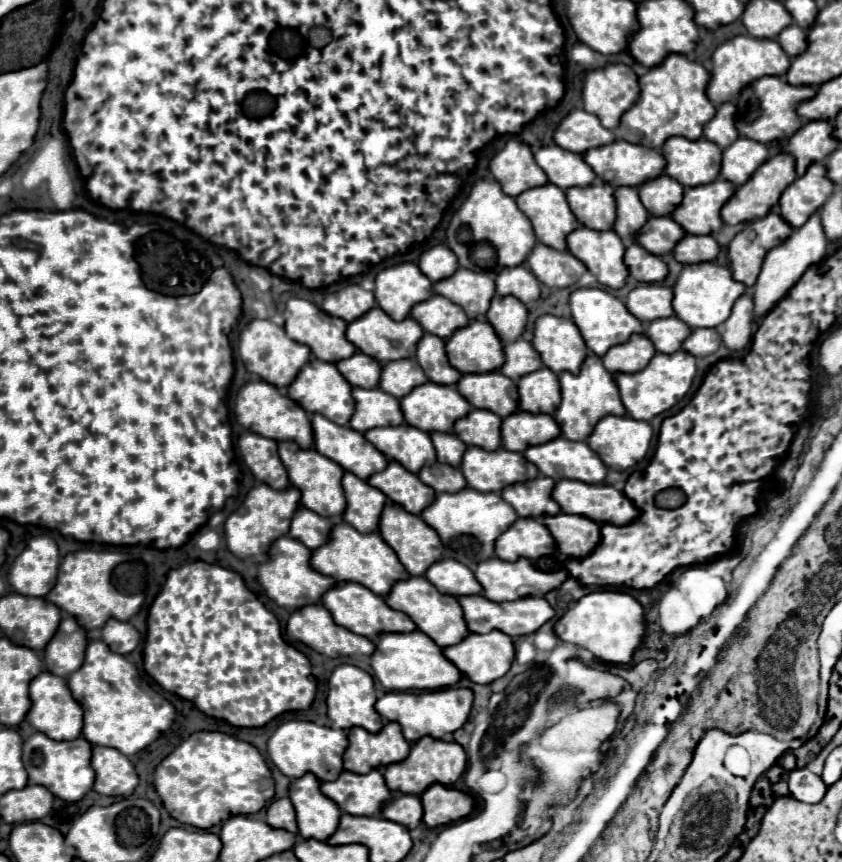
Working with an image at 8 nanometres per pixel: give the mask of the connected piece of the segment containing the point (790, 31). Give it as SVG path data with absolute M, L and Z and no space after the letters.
M788 25L786 29L780 31L780 35L776 37L776 41L780 43L780 47L786 51L788 57L796 57L796 53L804 51L806 45L806 33L798 27L798 25Z

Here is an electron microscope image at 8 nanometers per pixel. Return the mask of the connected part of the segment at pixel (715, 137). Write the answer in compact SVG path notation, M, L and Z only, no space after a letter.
M722 103L716 109L716 115L704 125L704 137L720 145L722 149L728 147L732 141L736 141L738 133L734 127L734 113L736 113L736 105Z

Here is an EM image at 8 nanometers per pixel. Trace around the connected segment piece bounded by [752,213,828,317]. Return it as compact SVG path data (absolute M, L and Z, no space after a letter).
M812 213L810 219L792 231L792 235L782 241L780 245L776 245L774 249L770 249L764 257L764 263L762 263L762 271L758 275L758 281L756 285L752 287L752 293L754 293L754 315L756 317L762 317L766 315L786 293L788 289L804 275L804 271L814 265L814 263L820 263L824 257L826 257L826 237L824 237L824 229L820 225L820 215L818 213Z

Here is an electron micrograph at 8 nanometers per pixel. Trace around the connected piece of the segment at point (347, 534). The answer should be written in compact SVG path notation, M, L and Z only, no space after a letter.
M338 523L330 531L330 539L312 551L310 565L314 571L332 577L338 583L344 581L356 581L364 587L368 587L376 595L388 595L390 587L396 581L408 579L410 573L404 569L404 565L398 561L396 553L384 543L380 533L360 533L348 523Z

